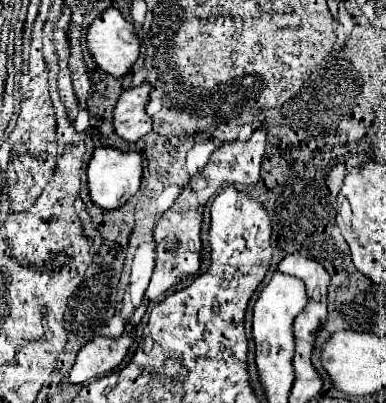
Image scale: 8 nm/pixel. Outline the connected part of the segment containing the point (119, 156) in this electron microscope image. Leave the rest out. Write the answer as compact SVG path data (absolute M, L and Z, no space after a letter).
M98 147L88 165L88 189L90 199L102 209L118 209L124 205L142 183L142 153L120 151L116 147Z

